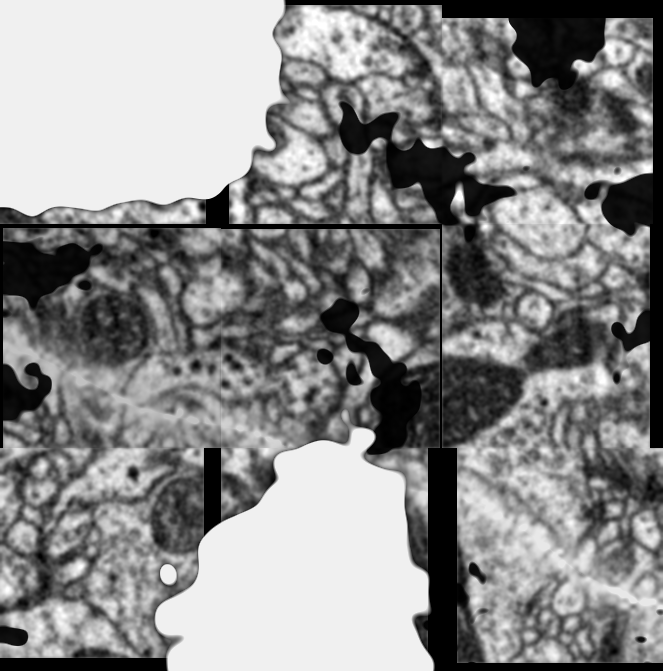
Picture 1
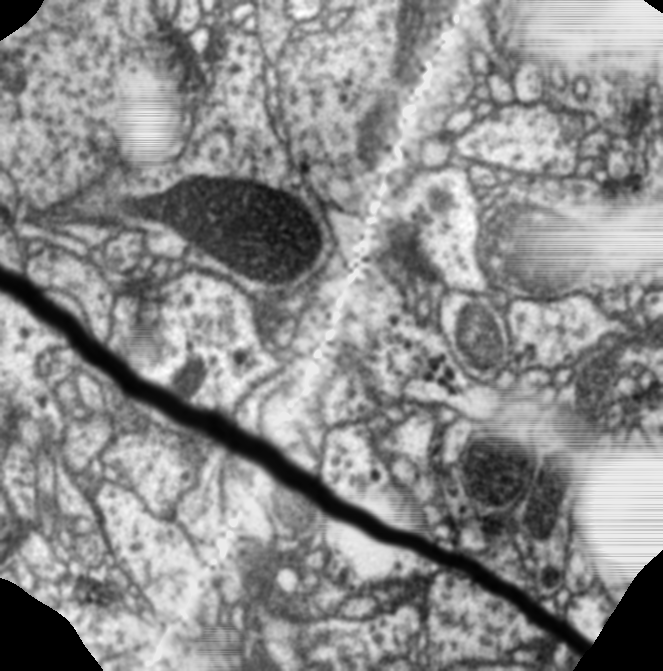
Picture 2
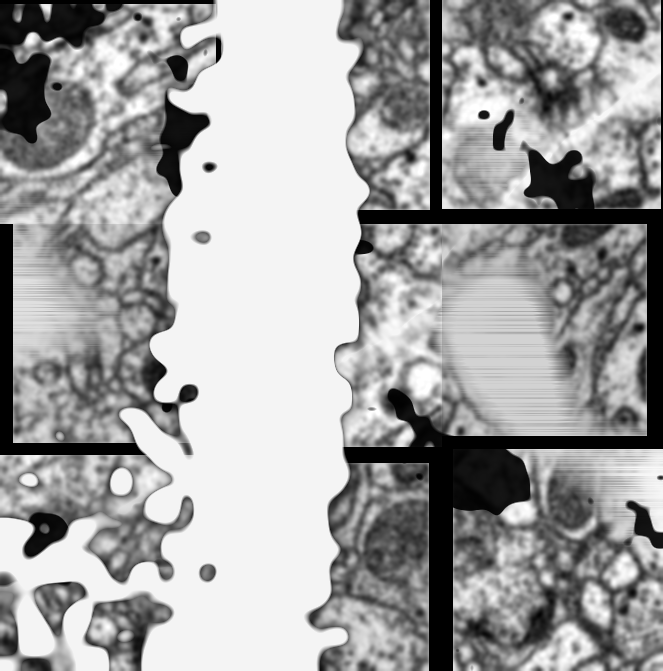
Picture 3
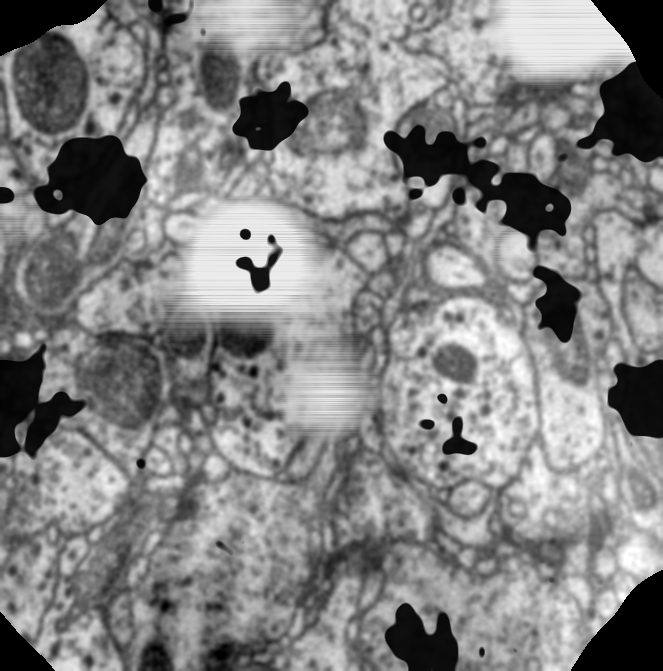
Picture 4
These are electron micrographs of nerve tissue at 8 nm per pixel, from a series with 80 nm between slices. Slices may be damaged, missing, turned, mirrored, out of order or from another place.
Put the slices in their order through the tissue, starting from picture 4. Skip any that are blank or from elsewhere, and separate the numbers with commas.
4, 3, 2, 1

